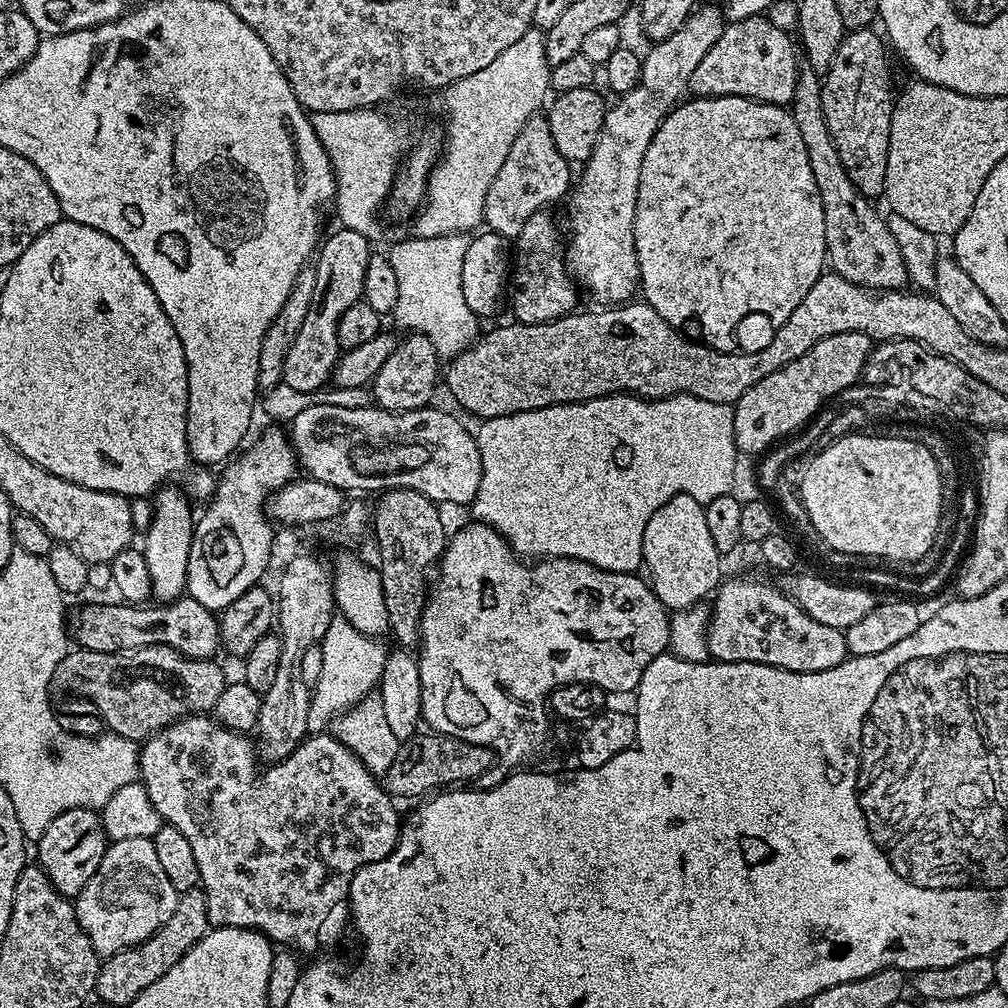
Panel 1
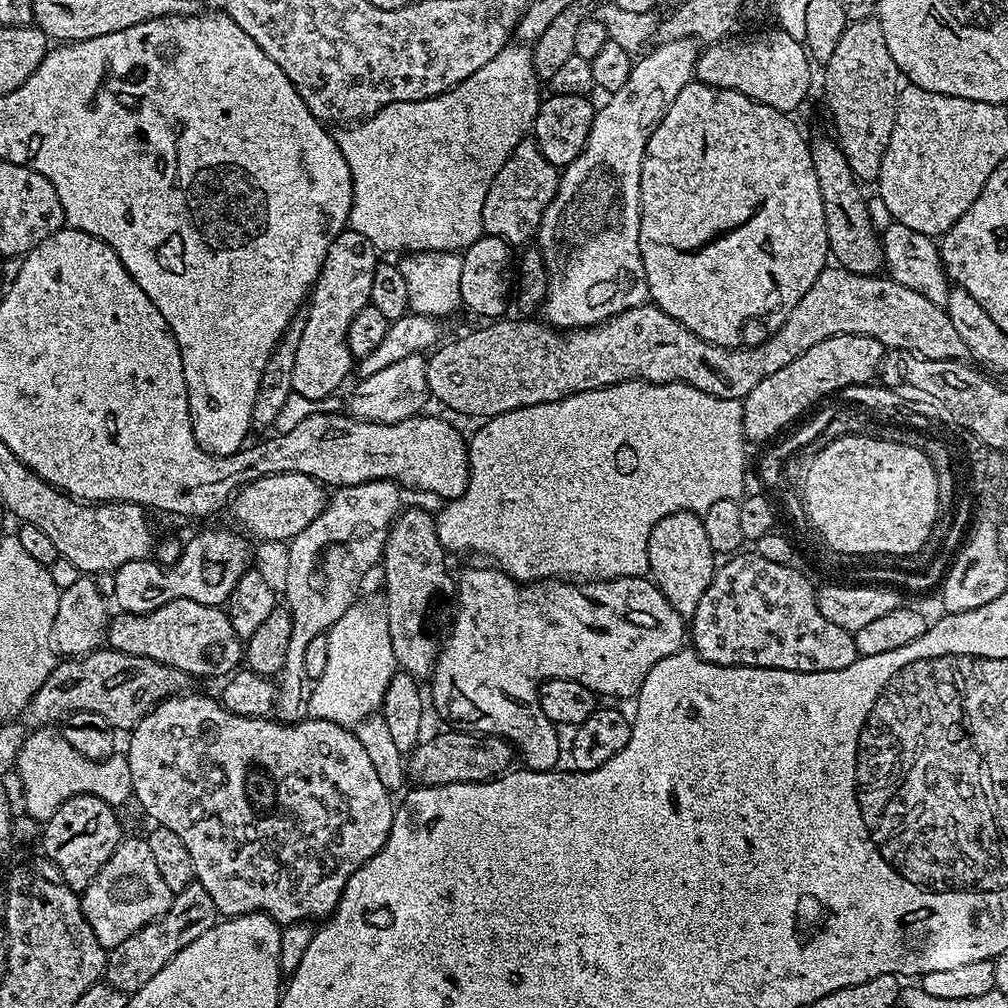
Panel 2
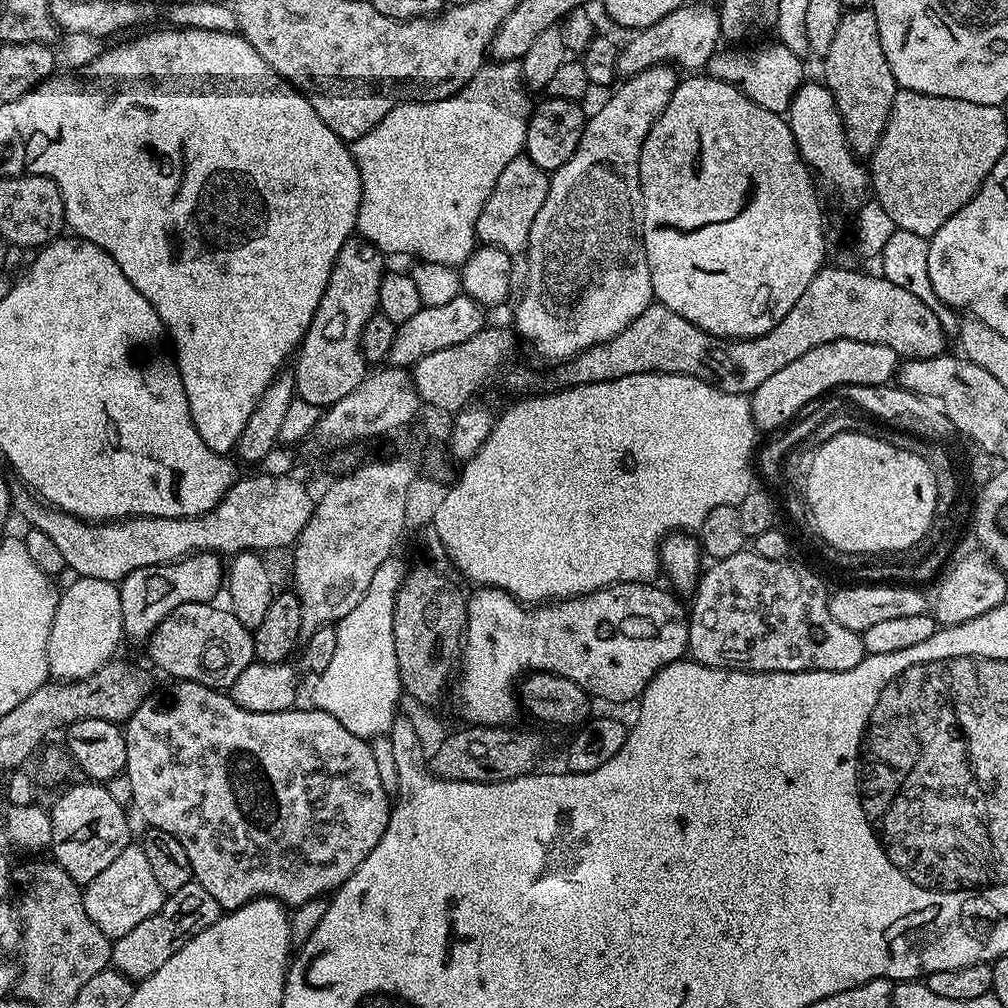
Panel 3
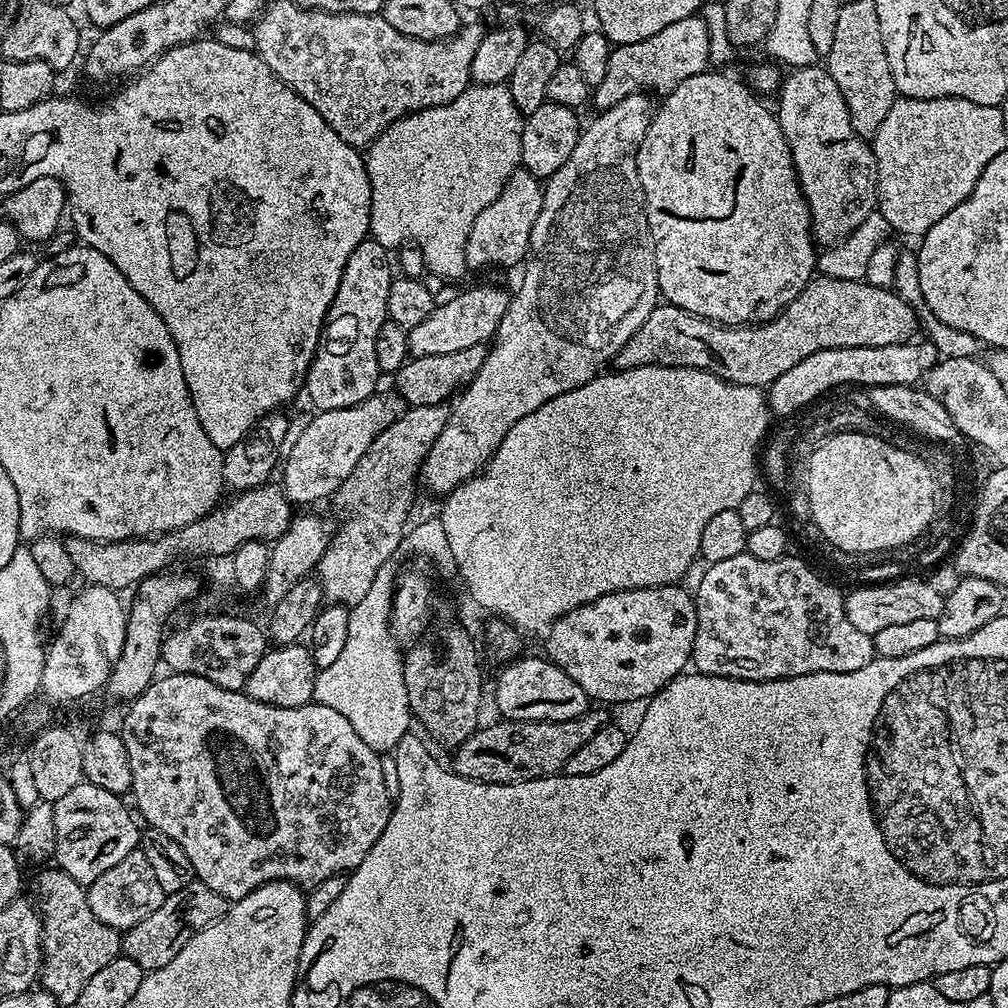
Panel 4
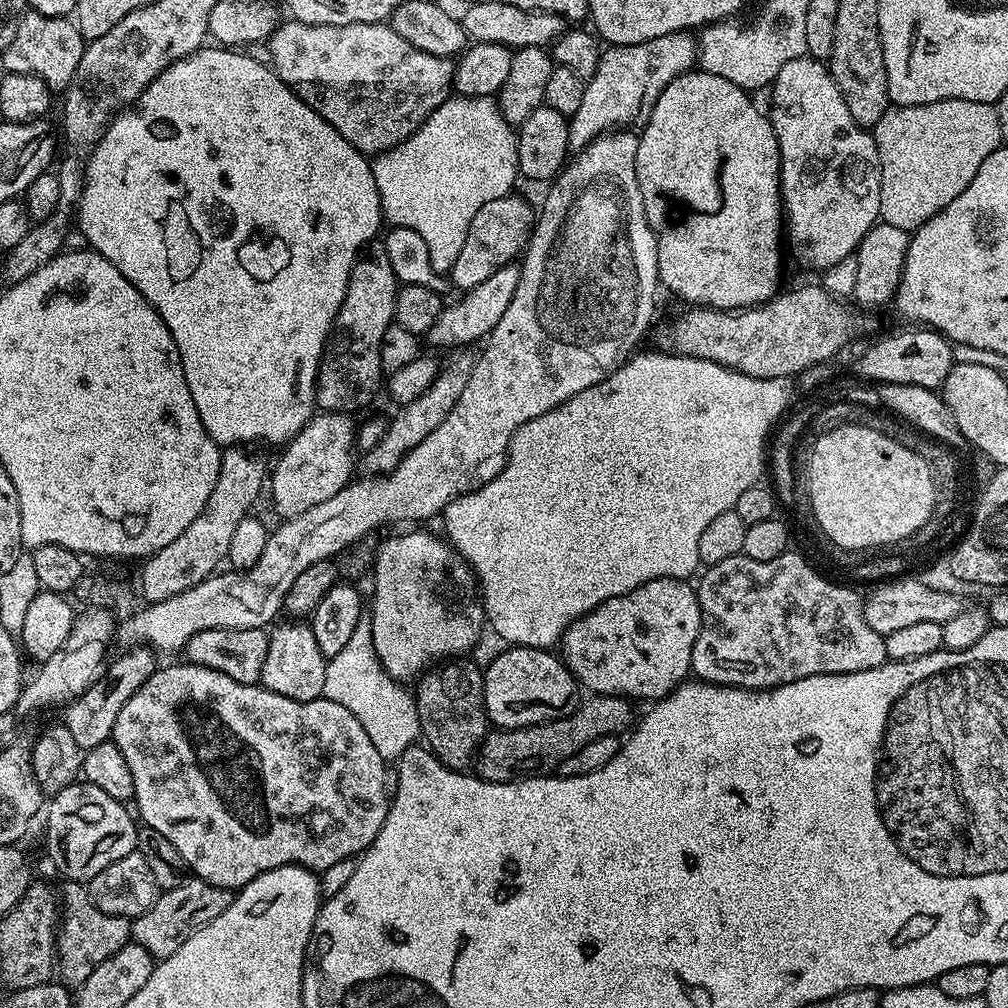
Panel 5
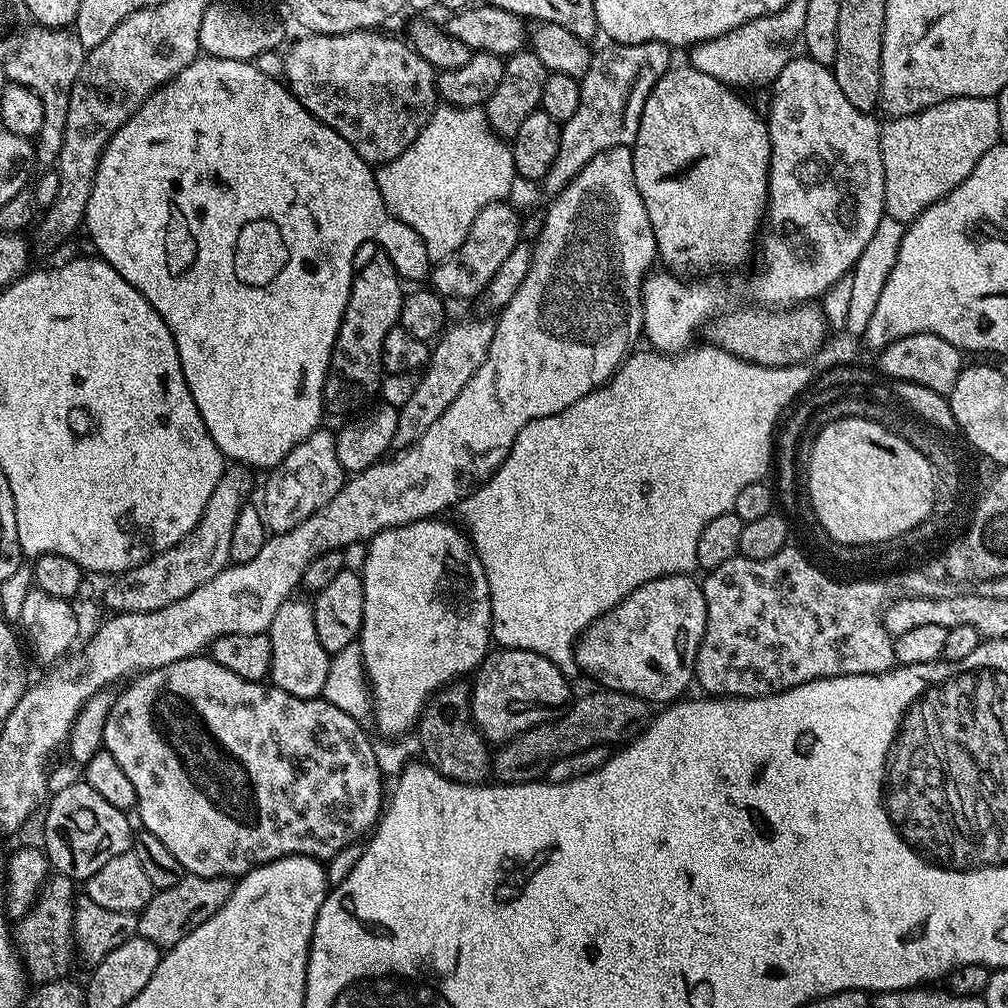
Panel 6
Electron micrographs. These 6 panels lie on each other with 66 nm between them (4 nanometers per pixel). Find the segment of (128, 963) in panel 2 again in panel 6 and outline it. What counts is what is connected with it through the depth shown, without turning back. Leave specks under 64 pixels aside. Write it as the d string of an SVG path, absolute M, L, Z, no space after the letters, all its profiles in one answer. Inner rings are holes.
M185 874L174 886L159 889L153 895L152 901L138 914L136 931L161 950L173 948L178 942L182 942L182 938L186 938L188 932L202 926L202 922L209 920L228 901L233 887L233 881L227 876L206 878Z

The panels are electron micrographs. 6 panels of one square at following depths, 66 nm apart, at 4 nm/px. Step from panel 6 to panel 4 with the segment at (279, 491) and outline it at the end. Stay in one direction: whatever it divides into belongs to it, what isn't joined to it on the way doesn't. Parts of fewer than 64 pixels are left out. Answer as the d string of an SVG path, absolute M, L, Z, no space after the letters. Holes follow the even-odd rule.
M388 390L385 396L373 394L360 404L346 406L342 410L317 411L316 417L291 441L282 460L284 480L282 487L293 505L312 504L315 500L335 497L338 486L350 478L350 470L358 466L358 458L366 454L366 446L403 414L404 400L395 391ZM289 451L289 452L288 452Z

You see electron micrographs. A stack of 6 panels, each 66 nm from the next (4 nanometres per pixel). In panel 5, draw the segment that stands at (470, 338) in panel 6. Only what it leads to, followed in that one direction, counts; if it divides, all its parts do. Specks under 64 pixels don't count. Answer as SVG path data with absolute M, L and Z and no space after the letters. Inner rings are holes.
M456 350L452 356L437 371L434 382L414 402L399 405L396 417L387 421L387 428L382 434L381 440L372 449L363 453L365 473L387 474L395 470L402 458L414 446L418 446L454 410L454 402L458 402L458 397L462 395L462 390L466 387L466 382L470 382L470 374L476 365L476 356L468 353L468 350Z

